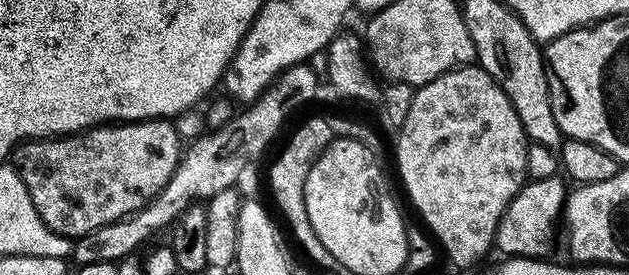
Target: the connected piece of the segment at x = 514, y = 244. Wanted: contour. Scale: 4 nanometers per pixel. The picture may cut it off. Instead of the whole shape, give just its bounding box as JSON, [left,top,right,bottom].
[494,176,568,258]

